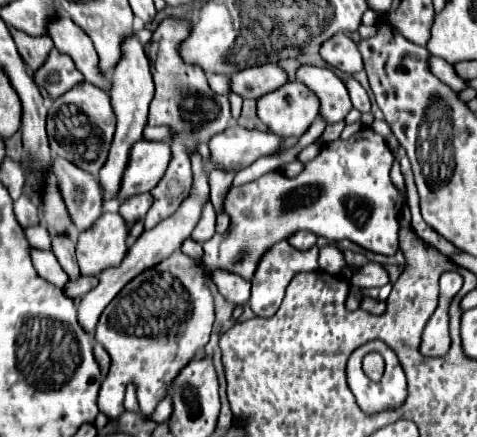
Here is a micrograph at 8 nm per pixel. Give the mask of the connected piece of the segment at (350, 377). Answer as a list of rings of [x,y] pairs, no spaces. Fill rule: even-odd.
[[[371,341],[371,343],[359,347],[351,355],[351,361],[347,363],[347,381],[349,381],[349,387],[351,387],[353,395],[357,397],[357,404],[367,413],[379,413],[379,411],[385,411],[385,409],[397,409],[407,399],[407,379],[405,379],[403,367],[399,365],[399,359],[395,357],[395,353],[391,349],[387,349],[387,345],[383,345],[383,341]],[[371,351],[377,351],[377,353],[381,353],[385,357],[385,375],[383,375],[383,379],[379,383],[373,383],[361,369],[363,357],[367,353],[371,353]]]

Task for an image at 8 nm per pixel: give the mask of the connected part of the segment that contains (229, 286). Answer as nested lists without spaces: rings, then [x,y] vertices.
[[[213,271],[211,273],[215,285],[219,287],[221,295],[235,303],[235,305],[243,305],[249,301],[249,289],[251,289],[251,283],[245,281],[243,277],[239,275],[233,275],[233,273],[223,273],[223,271]]]

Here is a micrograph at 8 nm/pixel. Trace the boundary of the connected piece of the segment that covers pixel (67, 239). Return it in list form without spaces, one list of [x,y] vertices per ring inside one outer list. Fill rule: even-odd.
[[[55,235],[53,237],[53,253],[55,253],[57,261],[61,263],[61,267],[65,269],[65,273],[69,275],[69,279],[77,279],[79,265],[75,261],[75,241],[71,239],[71,235]]]

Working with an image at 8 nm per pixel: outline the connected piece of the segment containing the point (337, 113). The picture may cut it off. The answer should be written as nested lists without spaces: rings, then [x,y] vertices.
[[[303,65],[297,71],[297,77],[321,99],[321,115],[327,119],[327,123],[337,123],[347,117],[351,111],[349,93],[345,83],[331,69]]]

